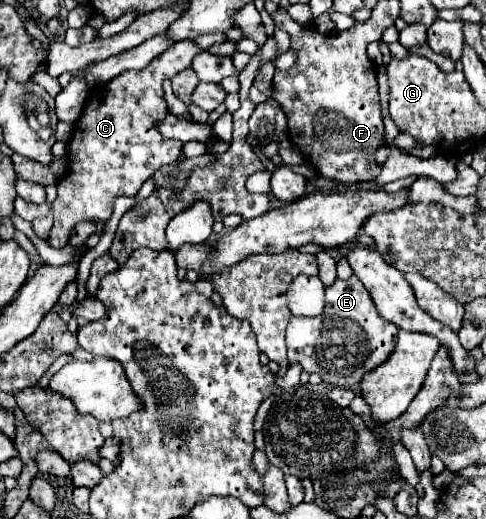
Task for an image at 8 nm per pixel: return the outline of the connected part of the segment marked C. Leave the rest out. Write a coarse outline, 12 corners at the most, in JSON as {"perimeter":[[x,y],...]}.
{"perimeter":[[176,42],[94,88],[52,204],[52,248],[106,222],[182,144],[156,124],[162,80],[202,48]]}

